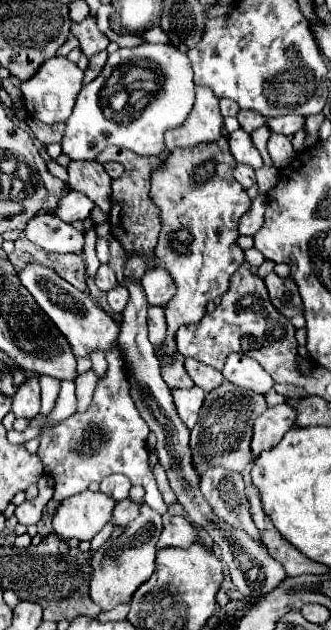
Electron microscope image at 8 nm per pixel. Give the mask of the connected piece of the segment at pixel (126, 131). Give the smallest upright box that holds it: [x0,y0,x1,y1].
[61,44,193,160]

